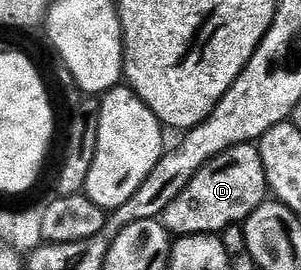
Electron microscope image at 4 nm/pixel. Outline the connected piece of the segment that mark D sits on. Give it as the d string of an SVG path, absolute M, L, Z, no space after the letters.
M239 143L235 147L222 151L216 159L211 159L199 170L185 185L183 192L165 209L161 222L172 236L182 237L184 235L209 235L212 233L223 233L228 227L242 224L258 207L265 202L269 195L267 178L265 177L265 165L261 161L261 153L255 143Z

